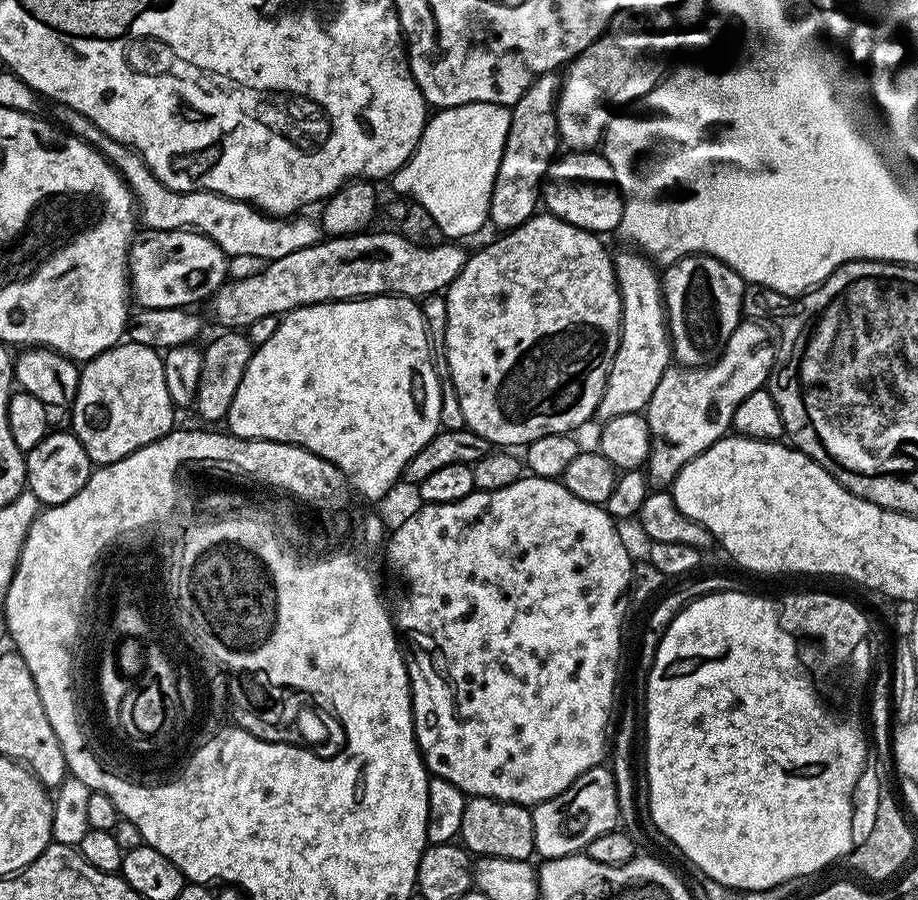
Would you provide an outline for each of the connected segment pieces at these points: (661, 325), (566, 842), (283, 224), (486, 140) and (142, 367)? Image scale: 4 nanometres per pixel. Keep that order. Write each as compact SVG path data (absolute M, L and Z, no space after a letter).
M617 251L612 262L620 291L620 345L608 371L608 385L596 407L595 419L600 422L618 418L618 414L643 413L658 382L662 382L662 374L674 360L661 273L643 252L624 251L628 252Z
M597 766L586 770L562 794L531 809L534 822L535 855L544 860L583 853L598 834L606 834L617 827L620 807L616 793L616 775L611 767Z
M56 104L54 110L60 119L58 124L61 129L97 148L115 166L121 178L128 181L138 209L139 223L145 229L153 232L180 228L195 230L211 238L229 258L249 255L258 256L266 262L284 258L296 250L309 248L323 239L324 234L319 223L313 217L310 219L304 216L306 214L270 217L253 205L218 195L216 192L170 190L162 182L158 182L158 178L150 170L150 166L146 166L138 152L118 142L118 138L110 138L110 134L98 130L98 126L94 126L94 122L86 118L86 114L78 114L78 110L65 104Z
M474 102L466 106L439 109L435 114L429 115L422 138L412 157L391 177L393 190L413 196L410 198L430 214L441 237L460 242L463 241L463 236L472 236L483 224L489 223L490 194L494 190L498 162L502 162L502 150L506 146L506 134L510 130L511 113L511 107L490 102Z
M121 342L80 368L78 394L70 406L70 430L82 442L93 465L118 462L134 450L155 444L173 431L174 405L166 390L164 358L154 348Z

